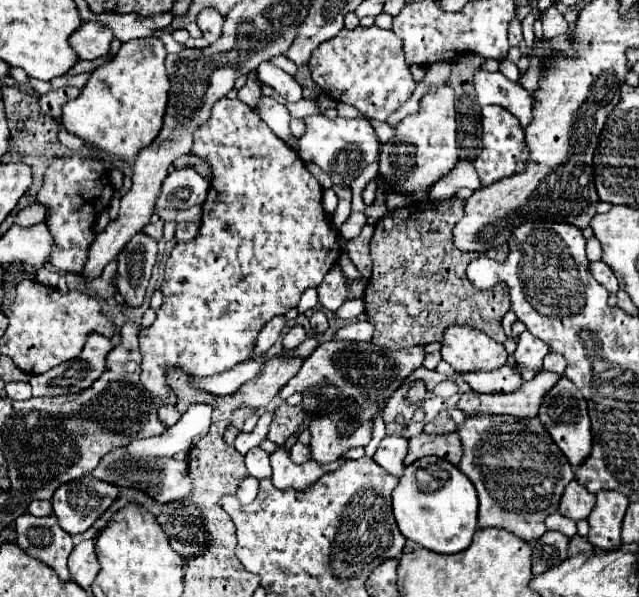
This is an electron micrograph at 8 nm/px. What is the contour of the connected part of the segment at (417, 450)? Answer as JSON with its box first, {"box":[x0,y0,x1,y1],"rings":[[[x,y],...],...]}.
{"box":[405,432,463,464],"rings":[[[457,432],[451,434],[419,434],[409,438],[409,454],[405,458],[405,464],[413,464],[415,460],[423,456],[439,456],[449,460],[451,464],[459,464],[463,454],[461,438],[457,438]]]}

